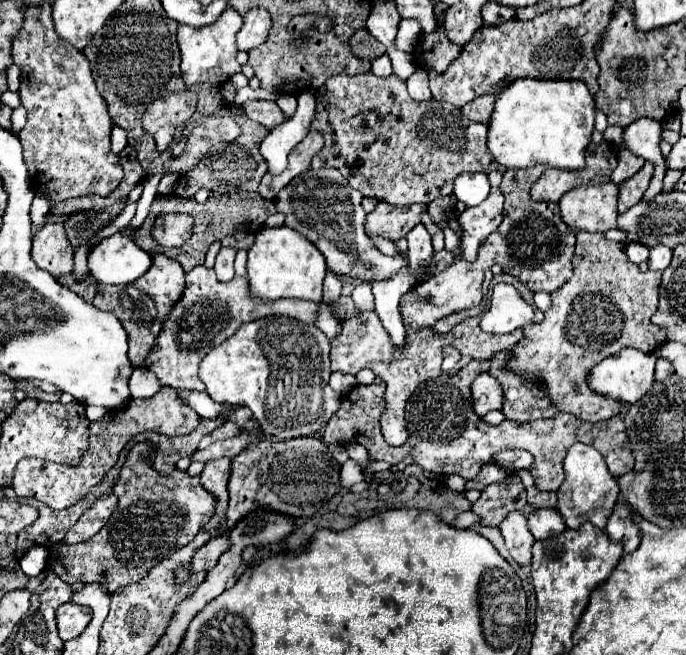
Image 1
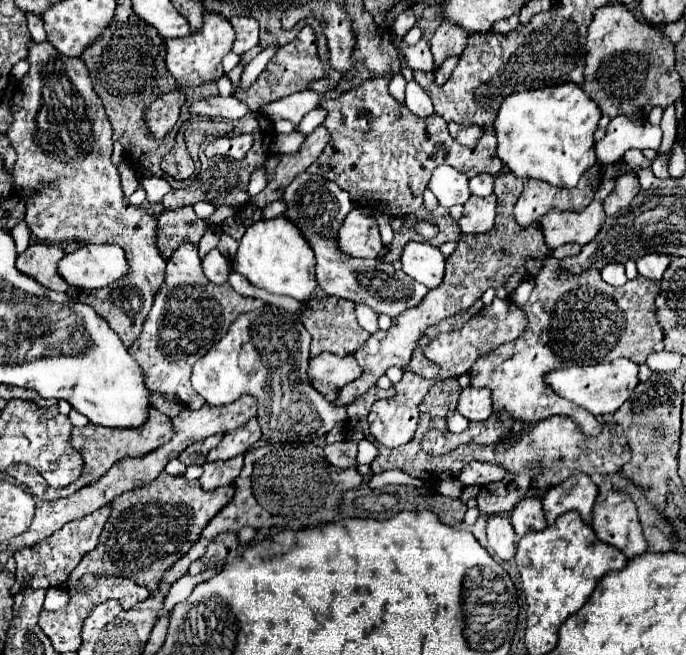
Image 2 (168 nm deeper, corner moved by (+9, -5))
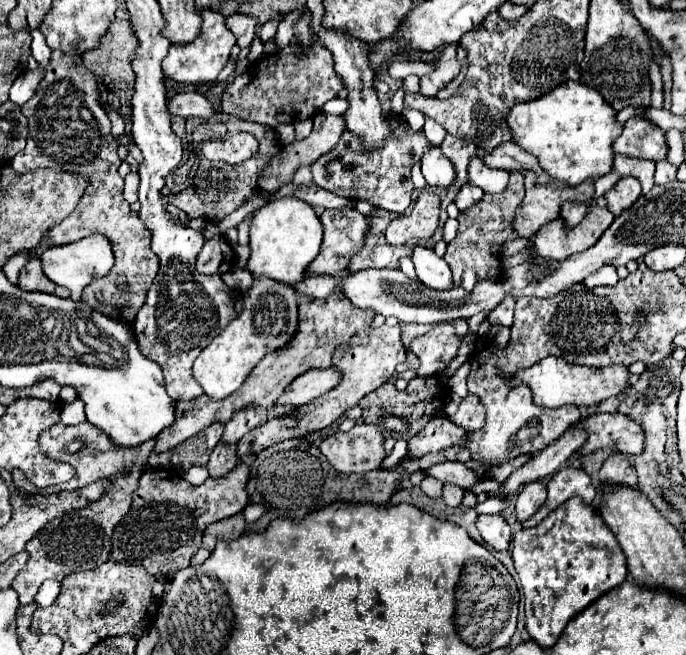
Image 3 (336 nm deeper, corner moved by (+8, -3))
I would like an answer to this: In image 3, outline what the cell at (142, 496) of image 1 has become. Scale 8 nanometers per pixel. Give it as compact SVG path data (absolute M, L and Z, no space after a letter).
M243 462L237 464L227 476L217 480L209 478L201 486L189 484L171 468L149 468L141 476L139 488L133 492L133 504L129 512L115 526L109 560L141 564L147 568L147 572L157 576L157 580L167 584L173 572L189 566L209 524L239 514L249 504L249 494L245 490L247 482L249 466Z

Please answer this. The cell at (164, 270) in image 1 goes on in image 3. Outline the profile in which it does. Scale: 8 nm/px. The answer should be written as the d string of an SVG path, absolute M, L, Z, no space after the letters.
M53 52L47 66L45 80L41 82L37 94L21 106L23 114L29 118L29 138L23 152L11 160L17 172L55 168L67 172L81 172L91 178L81 202L73 214L51 228L49 240L57 244L75 242L89 234L103 234L109 238L115 254L115 266L107 276L93 280L83 290L83 302L93 310L119 318L123 322L133 322L139 308L143 306L147 288L153 284L159 258L151 252L151 231L143 228L137 214L127 212L127 202L123 198L123 178L117 168L121 164L117 156L117 140L111 134L111 122L105 110L97 102L97 80L83 66L81 56L67 56L65 52Z

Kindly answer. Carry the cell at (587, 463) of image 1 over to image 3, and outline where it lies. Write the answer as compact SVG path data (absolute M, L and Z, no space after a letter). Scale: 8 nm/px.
M561 468L559 472L555 472L549 478L547 488L549 488L547 502L539 508L537 514L533 514L533 518L521 522L523 528L539 524L551 510L555 510L557 506L561 506L563 502L567 502L573 496L579 496L585 504L591 504L595 500L595 496L597 496L593 480L581 468Z

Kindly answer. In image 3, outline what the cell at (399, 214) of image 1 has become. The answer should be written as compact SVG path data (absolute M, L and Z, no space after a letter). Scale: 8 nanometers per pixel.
M335 208L335 210L325 210L321 214L321 222L325 228L323 234L323 244L319 250L319 256L307 266L307 276L339 276L351 256L355 256L355 252L359 252L359 248L363 246L363 236L367 232L367 218L363 214L359 214L355 208Z

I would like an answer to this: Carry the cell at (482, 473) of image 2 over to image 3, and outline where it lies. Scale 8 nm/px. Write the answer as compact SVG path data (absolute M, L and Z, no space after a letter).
M443 462L443 464L433 464L425 470L429 476L437 478L443 484L455 484L461 488L469 488L473 484L477 484L479 480L475 480L475 476L471 476L471 472L467 472L467 468L463 468L461 462Z

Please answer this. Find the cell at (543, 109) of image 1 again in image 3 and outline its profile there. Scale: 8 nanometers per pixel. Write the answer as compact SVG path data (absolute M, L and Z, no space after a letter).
M567 80L551 94L545 94L531 104L517 104L509 112L507 122L515 142L523 146L523 150L535 154L541 168L551 178L571 186L611 172L615 158L611 146L623 132L623 126L617 122L617 112L603 96L595 88L573 80Z

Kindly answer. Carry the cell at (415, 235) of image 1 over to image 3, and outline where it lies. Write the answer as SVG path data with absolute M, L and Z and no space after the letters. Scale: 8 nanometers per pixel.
M415 246L413 256L411 256L419 282L425 284L431 290L451 290L455 286L449 264L439 258L431 248L425 246Z

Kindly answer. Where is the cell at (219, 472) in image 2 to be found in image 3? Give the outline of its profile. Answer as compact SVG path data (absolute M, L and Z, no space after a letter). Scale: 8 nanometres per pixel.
M219 442L215 450L211 452L207 470L211 478L223 478L227 472L231 472L237 466L237 446Z

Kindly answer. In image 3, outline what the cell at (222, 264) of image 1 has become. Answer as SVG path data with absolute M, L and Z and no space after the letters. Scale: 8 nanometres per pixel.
M213 236L205 242L203 250L197 256L199 274L225 274L233 264L233 248L225 236Z

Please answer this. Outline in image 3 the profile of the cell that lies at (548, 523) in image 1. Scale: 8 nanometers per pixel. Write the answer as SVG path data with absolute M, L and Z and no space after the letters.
M529 482L525 484L525 488L521 490L521 494L517 496L515 502L515 514L519 518L519 522L531 518L547 500L547 486L543 482Z

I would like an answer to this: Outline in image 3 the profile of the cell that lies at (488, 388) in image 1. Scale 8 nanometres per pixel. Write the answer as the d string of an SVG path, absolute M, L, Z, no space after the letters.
M467 394L461 400L459 410L453 414L451 422L465 428L467 432L479 430L479 428L483 428L483 406L479 404L479 400L475 400L475 396Z

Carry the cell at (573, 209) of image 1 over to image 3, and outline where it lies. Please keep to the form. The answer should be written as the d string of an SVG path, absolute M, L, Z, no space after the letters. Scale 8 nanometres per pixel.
M591 206L585 218L571 230L567 230L561 220L553 220L535 234L535 252L545 260L561 262L571 254L591 248L611 226L613 218L607 208Z

